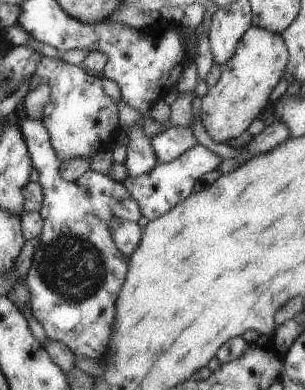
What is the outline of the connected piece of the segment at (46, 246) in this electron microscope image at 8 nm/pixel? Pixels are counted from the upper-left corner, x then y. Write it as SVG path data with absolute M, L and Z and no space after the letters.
M22 102L19 103L16 112L17 125L26 141L33 168L38 173L37 182L44 194L44 202L38 211L43 221L41 232L37 235L39 244L34 250L32 263L23 279L29 290L29 310L42 325L48 340L62 342L74 355L100 362L106 343L113 333L115 301L129 271L129 258L114 243L109 230L112 226L109 223L114 218L136 222L140 219L141 211L137 201L127 195L126 189L106 174L88 169L72 181L60 177L60 159L54 153L48 130L40 120L30 119L23 113Z

